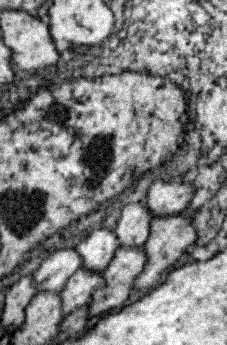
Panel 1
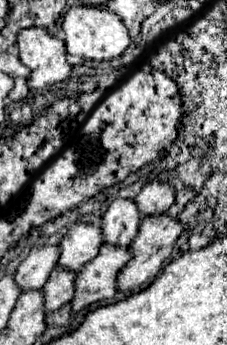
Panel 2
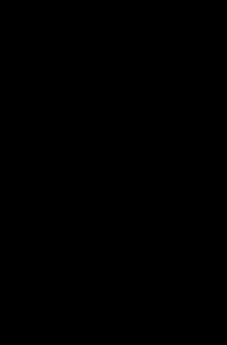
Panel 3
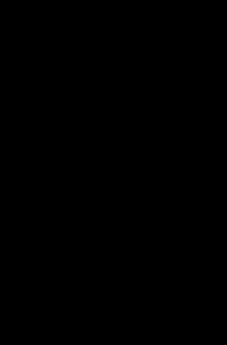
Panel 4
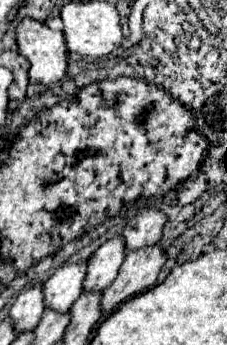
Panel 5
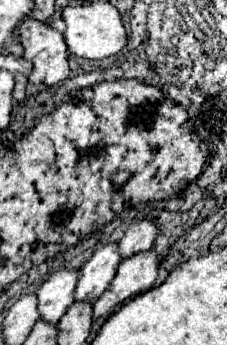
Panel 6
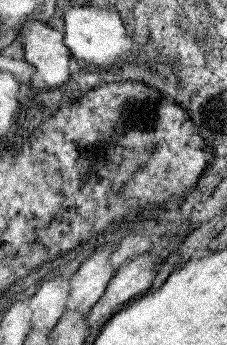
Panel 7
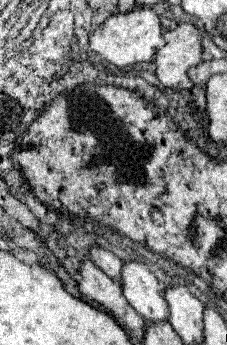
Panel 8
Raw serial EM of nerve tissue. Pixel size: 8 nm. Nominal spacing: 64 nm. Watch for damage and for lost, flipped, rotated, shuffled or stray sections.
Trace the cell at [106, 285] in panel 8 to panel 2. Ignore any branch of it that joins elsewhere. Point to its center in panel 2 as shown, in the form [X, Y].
[159, 235]

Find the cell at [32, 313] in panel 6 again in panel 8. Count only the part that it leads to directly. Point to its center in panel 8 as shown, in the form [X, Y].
[217, 343]

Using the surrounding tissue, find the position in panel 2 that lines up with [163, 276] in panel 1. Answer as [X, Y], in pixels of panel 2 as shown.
[157, 269]

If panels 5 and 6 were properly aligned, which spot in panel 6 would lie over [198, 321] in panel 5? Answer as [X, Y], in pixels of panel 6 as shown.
[198, 321]

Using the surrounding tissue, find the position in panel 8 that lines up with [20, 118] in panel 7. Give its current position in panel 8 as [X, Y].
[206, 118]

